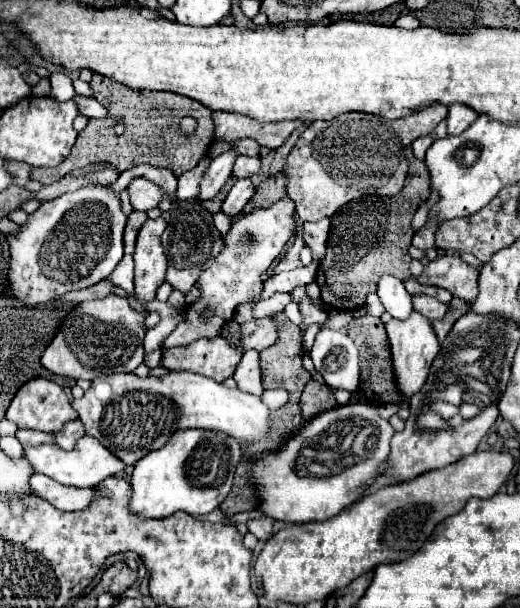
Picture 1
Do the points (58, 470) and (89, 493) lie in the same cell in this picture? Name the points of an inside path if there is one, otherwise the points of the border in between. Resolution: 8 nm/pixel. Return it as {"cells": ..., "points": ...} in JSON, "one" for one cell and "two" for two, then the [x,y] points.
{"cells":"two","points":[[34,473],[45,474],[45,476],[67,486],[76,486],[77,488],[96,487]]}

